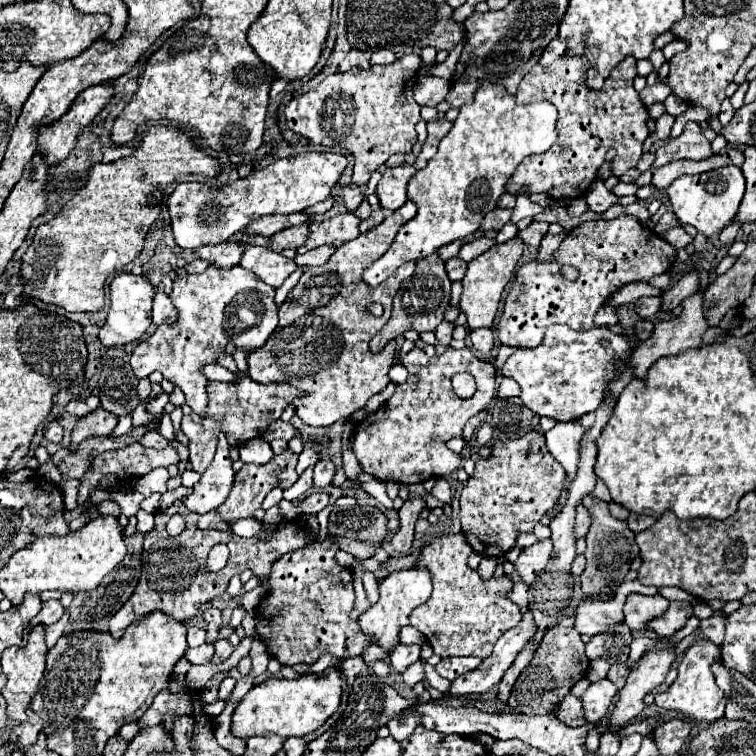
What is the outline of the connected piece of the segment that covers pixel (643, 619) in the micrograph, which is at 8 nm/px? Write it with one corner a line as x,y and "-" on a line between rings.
629,594
625,602
625,624
629,628
641,628
647,626
649,620
665,614
667,600
661,594
655,596
643,596
643,594

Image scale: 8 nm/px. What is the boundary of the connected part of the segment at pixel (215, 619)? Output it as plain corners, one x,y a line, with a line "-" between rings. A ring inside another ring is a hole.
207,608
203,612
203,620
205,620
205,632
207,632
207,644
215,644
217,640
221,640
219,636
219,628
221,628
221,612
215,608

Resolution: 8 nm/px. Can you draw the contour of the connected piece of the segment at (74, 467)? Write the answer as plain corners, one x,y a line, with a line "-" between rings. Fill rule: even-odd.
153,426
133,428
129,434
125,434
121,438
91,438
89,442
81,442
81,446
75,454
71,454
69,448
59,448
51,460
55,462
59,472
65,474
65,478
81,478
85,474
87,466
91,466
91,458
95,458
99,452
123,448
123,446
129,446
133,442
139,442
141,436
151,428

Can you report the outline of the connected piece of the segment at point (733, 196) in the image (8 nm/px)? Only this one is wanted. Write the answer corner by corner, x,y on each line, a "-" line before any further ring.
723,166
699,176
681,176
673,180
665,192
669,196
669,206
681,224
691,224
701,234
711,236
723,230
737,214
745,194
745,178
739,166

